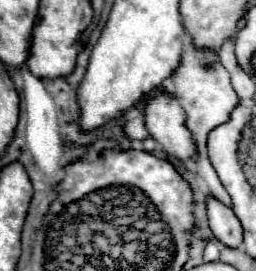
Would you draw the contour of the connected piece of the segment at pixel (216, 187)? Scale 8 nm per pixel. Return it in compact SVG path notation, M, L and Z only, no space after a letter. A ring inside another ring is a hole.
M188 41L180 65L176 67L176 71L172 73L172 81L174 81L174 97L182 103L184 111L186 111L186 127L194 137L196 143L196 173L204 179L204 183L210 189L208 197L216 197L222 203L230 206L231 197L224 186L221 184L214 167L210 165L208 157L206 157L206 135L226 123L226 119L230 117L230 111L238 105L238 95L230 85L230 75L228 71L222 67L220 61L216 61L216 51L212 49L198 49L192 41Z

